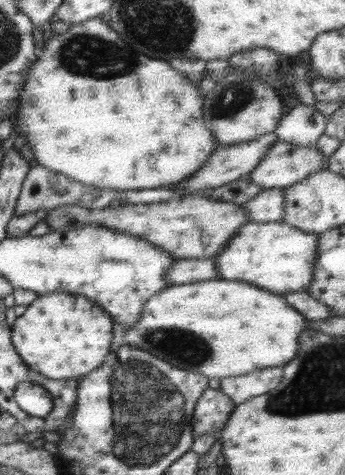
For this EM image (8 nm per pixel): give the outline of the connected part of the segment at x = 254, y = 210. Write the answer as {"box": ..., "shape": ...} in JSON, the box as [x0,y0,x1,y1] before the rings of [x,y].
{"box":[243,188,285,222],"shape":[[[285,188],[263,189],[243,204],[253,222],[277,222],[285,216]]]}

